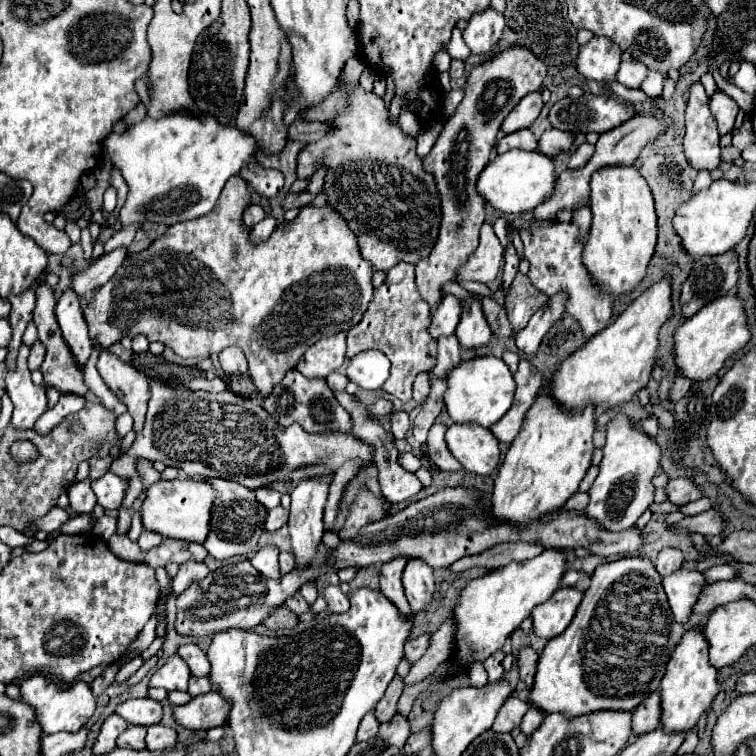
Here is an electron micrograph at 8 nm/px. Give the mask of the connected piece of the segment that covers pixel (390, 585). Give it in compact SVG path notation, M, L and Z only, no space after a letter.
M402 556L386 562L382 566L382 574L380 574L380 590L398 608L400 616L404 616L408 620L408 616L412 616L412 610L410 610L410 604L404 596L404 586L402 586L404 566L406 566L406 560Z

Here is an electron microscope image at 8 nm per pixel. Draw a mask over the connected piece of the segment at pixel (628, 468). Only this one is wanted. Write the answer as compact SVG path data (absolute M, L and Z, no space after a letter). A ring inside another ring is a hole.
M618 412L606 424L606 444L602 450L604 458L600 462L600 474L590 488L590 504L586 506L586 514L600 526L620 532L634 526L642 512L654 502L652 478L660 472L662 450L658 442L638 428L624 412Z

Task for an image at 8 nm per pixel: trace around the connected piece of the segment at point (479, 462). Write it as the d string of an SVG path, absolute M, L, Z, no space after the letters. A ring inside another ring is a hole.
M452 424L446 432L446 444L452 456L462 464L462 468L472 474L490 476L500 464L500 442L496 440L496 436L492 436L490 430L476 428L476 424Z

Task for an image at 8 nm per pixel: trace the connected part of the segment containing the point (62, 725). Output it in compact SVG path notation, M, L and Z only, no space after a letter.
M36 674L26 678L22 684L22 700L30 704L40 720L42 732L44 734L54 734L54 732L78 732L94 714L96 708L96 698L86 682L74 682L70 686L58 686L50 678L44 678L44 674Z

